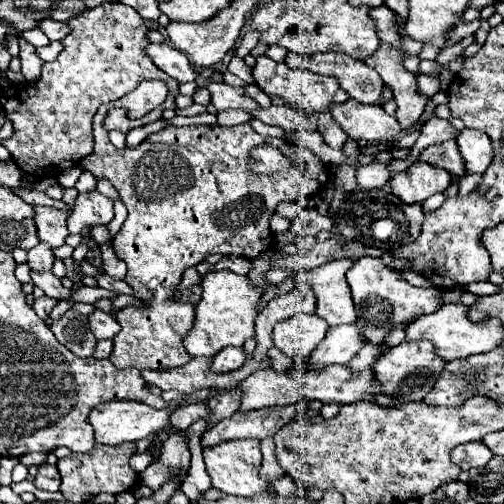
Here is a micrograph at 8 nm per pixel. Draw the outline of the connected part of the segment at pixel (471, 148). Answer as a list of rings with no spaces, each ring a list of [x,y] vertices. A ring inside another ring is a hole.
[[[463,129],[457,135],[459,151],[465,159],[467,173],[485,173],[493,159],[493,147],[491,139],[487,139],[487,133],[475,131],[475,129]]]

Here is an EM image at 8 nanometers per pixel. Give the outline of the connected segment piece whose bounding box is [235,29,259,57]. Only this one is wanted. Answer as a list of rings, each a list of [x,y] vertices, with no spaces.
[[[245,31],[245,35],[241,37],[241,41],[239,41],[239,45],[237,45],[237,49],[235,49],[235,55],[239,55],[239,57],[245,57],[255,45],[259,43],[259,35],[255,35],[255,31]]]

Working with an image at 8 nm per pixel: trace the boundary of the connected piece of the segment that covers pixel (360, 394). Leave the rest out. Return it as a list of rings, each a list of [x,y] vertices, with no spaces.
[[[329,365],[323,371],[297,371],[297,373],[277,373],[273,369],[257,369],[253,371],[247,379],[239,383],[243,389],[243,399],[241,399],[241,411],[251,411],[251,409],[261,409],[261,407],[273,407],[273,405],[291,405],[301,399],[305,401],[321,401],[321,403],[337,403],[337,405],[347,405],[355,401],[379,401],[379,383],[375,383],[375,373],[373,367],[367,367],[363,371],[351,371],[343,365]]]

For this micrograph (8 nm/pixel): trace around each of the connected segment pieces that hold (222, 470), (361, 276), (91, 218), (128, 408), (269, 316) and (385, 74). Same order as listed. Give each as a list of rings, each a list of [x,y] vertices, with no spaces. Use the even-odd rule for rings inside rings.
[[[241,439],[241,441],[225,441],[217,447],[203,451],[205,467],[211,477],[211,485],[227,495],[241,495],[241,497],[253,497],[265,491],[267,481],[259,475],[261,469],[261,449],[257,439]]]
[[[365,255],[357,259],[355,265],[347,271],[347,281],[353,293],[355,311],[357,311],[355,325],[359,325],[365,345],[373,345],[381,353],[389,351],[389,347],[385,345],[385,339],[397,325],[409,327],[419,315],[437,311],[443,305],[439,289],[425,289],[425,287],[409,285],[405,279],[401,279],[401,275],[395,269],[389,269],[377,257]]]
[[[91,191],[79,193],[75,207],[67,219],[69,233],[83,233],[83,229],[93,225],[107,225],[113,219],[113,201],[105,195]]]
[[[121,399],[121,401],[107,401],[101,403],[99,407],[95,407],[89,415],[89,423],[95,429],[95,441],[103,443],[103,445],[119,445],[125,441],[139,441],[147,435],[155,435],[161,433],[165,429],[171,427],[171,413],[177,407],[167,407],[167,409],[155,409],[151,405],[143,405],[139,401],[129,401],[129,399]]]
[[[289,289],[289,293],[273,297],[265,305],[265,309],[259,313],[255,321],[257,339],[257,349],[253,353],[255,361],[263,361],[267,357],[267,351],[273,347],[271,343],[273,325],[297,313],[315,313],[315,293],[311,293],[309,289]]]
[[[381,43],[375,55],[365,63],[373,67],[381,75],[383,83],[393,89],[393,97],[397,101],[395,117],[403,129],[411,129],[419,121],[429,99],[419,93],[417,77],[403,67],[401,53],[391,45]]]

